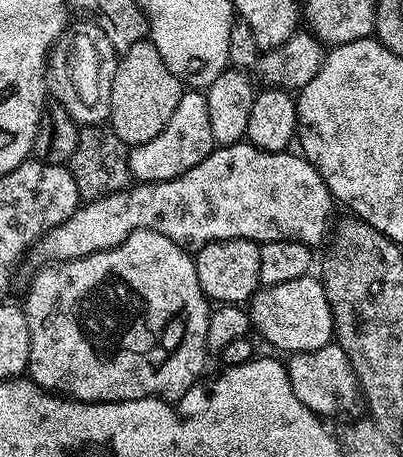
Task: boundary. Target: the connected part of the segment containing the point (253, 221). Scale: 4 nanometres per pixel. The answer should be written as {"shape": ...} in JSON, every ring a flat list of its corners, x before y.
{"shape":[[249,143,215,147,208,156,192,171,184,171,176,179,134,183,129,187,107,197,97,197,94,201,79,204,78,209,60,227,52,227,33,246,32,253,42,263,57,263,80,259,84,255,99,253,116,247,132,235,137,229,156,231,172,243,183,247,201,247,209,241,227,241,228,239,248,239,249,241,298,241,302,245,317,247,327,240,332,229,330,212,336,209,336,202,330,195,330,189,324,179,305,157,294,151,269,153]]}

